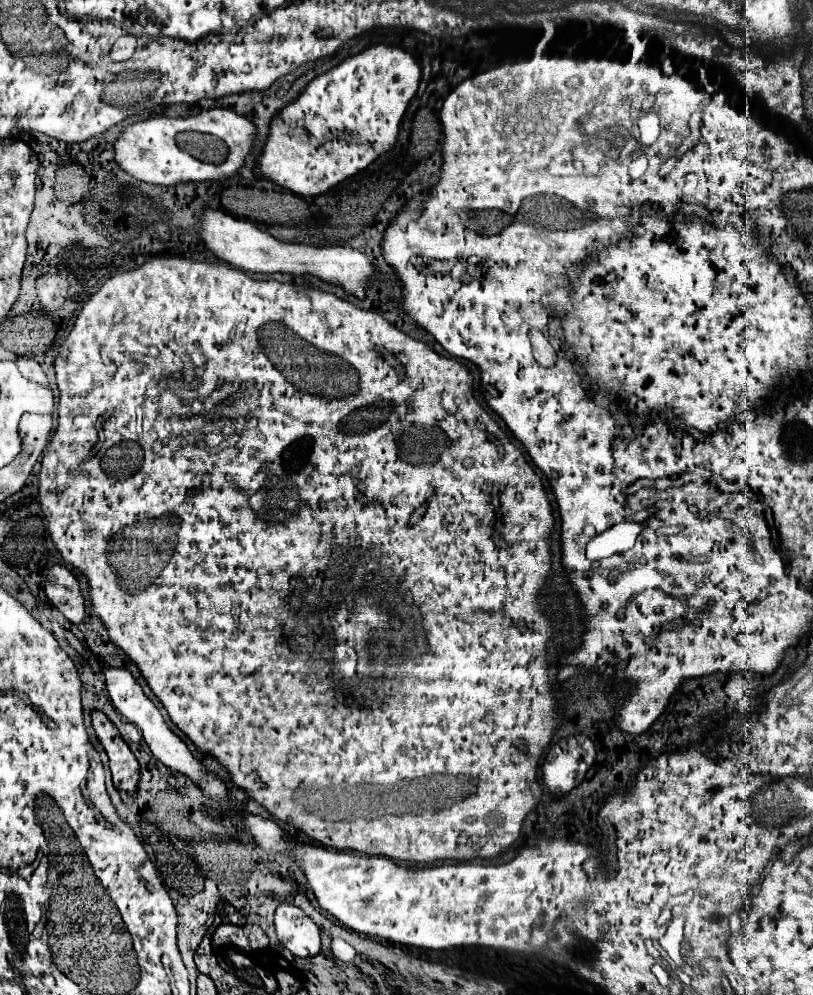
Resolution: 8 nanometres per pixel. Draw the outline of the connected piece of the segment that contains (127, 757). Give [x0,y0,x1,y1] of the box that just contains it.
[91,710,139,794]

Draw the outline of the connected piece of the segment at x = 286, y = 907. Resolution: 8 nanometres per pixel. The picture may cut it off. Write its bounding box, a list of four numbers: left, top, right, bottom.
[275,904,321,958]

